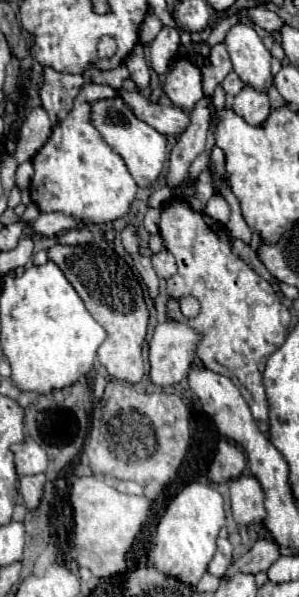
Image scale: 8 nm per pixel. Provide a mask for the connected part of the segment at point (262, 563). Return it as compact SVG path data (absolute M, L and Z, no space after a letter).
M261 538L255 542L255 546L243 554L229 570L227 576L235 572L251 572L257 574L261 570L269 570L269 566L279 558L279 546L273 538Z

